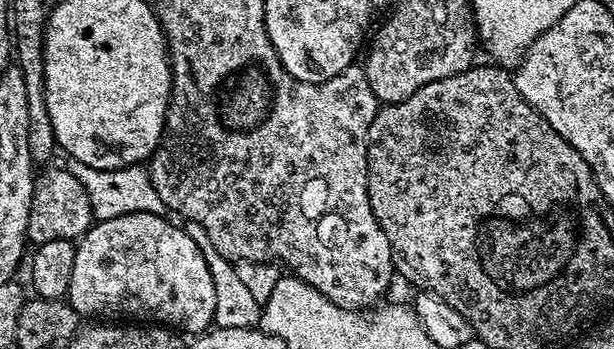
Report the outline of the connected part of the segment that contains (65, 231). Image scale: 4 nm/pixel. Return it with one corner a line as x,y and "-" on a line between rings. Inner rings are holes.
49,166
45,172
35,179
35,190
31,198
31,218
27,218
28,243
36,246
43,242
56,240
72,240
74,242
84,236
85,231
95,223
95,213
91,198
87,198
87,190
83,190
83,182
71,174
68,167
53,168

